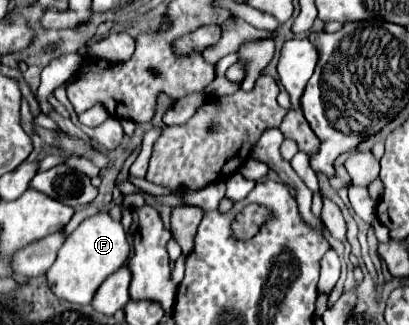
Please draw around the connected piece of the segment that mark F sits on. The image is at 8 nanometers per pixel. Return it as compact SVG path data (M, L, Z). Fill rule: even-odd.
M98 211L96 215L86 217L76 227L76 231L66 237L64 245L58 251L58 259L46 273L48 285L52 293L60 299L78 305L90 305L102 281L116 269L120 269L128 261L128 257L130 257L130 245L122 223L114 221L108 215L108 211Z

